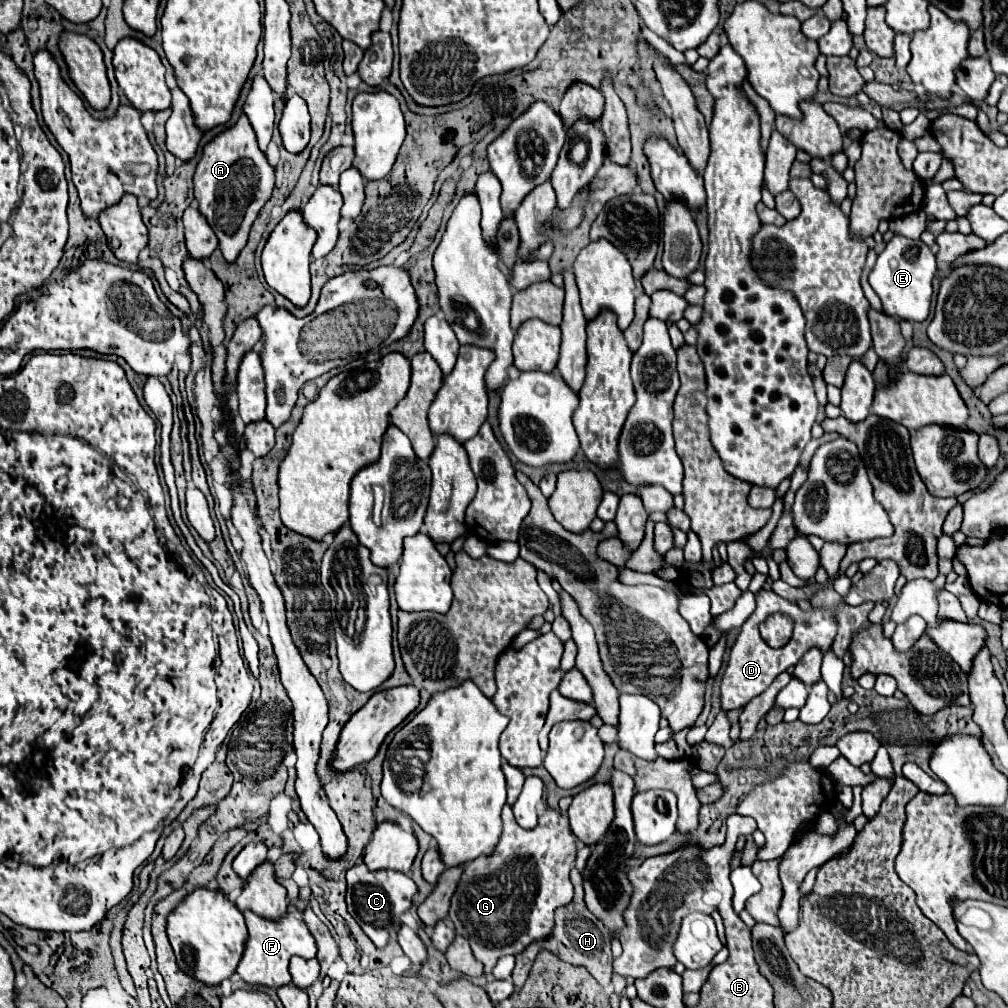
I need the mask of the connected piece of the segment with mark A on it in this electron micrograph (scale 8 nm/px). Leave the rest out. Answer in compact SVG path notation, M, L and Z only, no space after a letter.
M240 114L238 122L232 128L222 130L204 146L202 158L194 172L194 194L198 208L218 236L220 250L228 262L236 260L236 256L244 248L252 222L274 190L274 180L276 170L260 150L256 132L250 126L246 114Z

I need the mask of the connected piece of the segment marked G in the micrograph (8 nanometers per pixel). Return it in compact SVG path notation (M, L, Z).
M504 804L502 822L504 822L504 828L502 828L500 844L494 848L490 856L480 856L466 864L466 870L458 882L458 888L452 896L452 906L450 906L450 918L456 926L456 932L468 938L474 958L484 964L484 974L492 974L492 968L496 966L502 954L518 954L532 940L550 936L554 926L554 910L560 904L568 904L574 894L568 874L574 866L578 846L574 844L570 836L568 818L562 812L548 808L540 816L536 828L526 830L516 824L512 808Z

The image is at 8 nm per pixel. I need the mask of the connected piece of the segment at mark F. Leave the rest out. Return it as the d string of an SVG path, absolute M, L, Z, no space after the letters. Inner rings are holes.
M244 912L246 926L248 926L248 944L242 956L242 962L238 966L240 978L250 984L250 986L268 986L268 988L280 988L290 984L290 972L288 972L288 962L292 956L302 956L302 958L314 958L316 956L316 944L306 928L306 924L294 916L284 916L278 922L264 920L256 916L254 912Z

